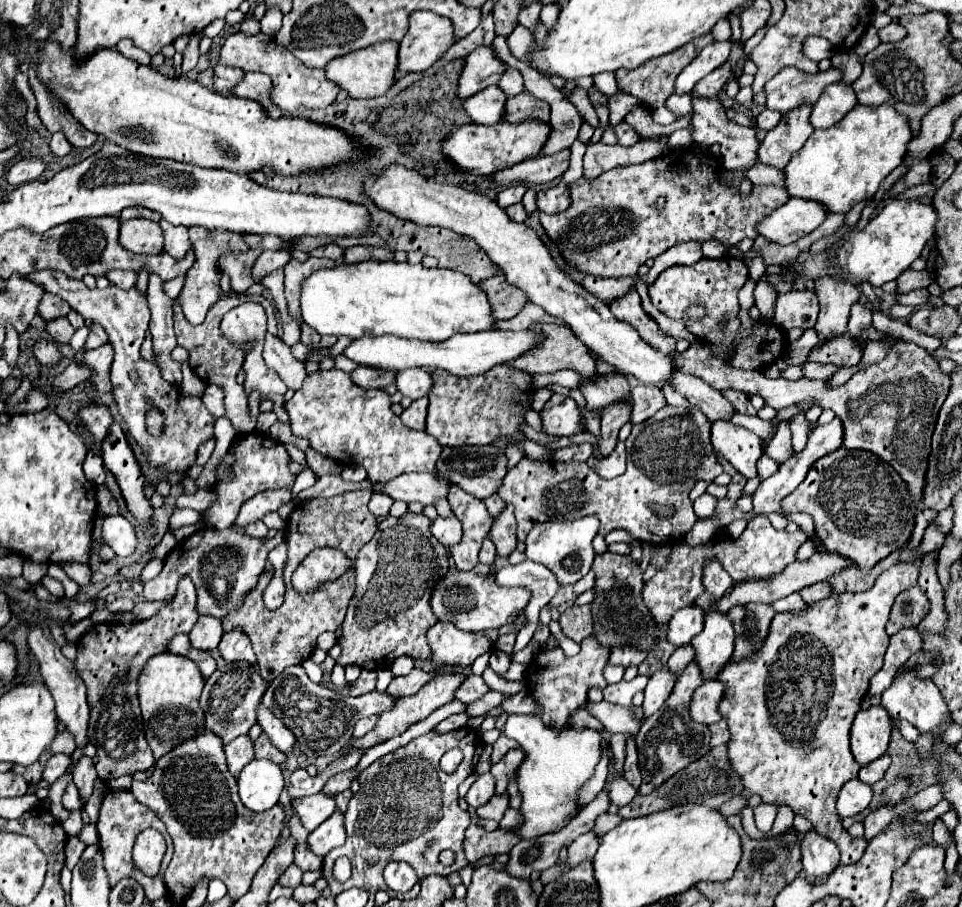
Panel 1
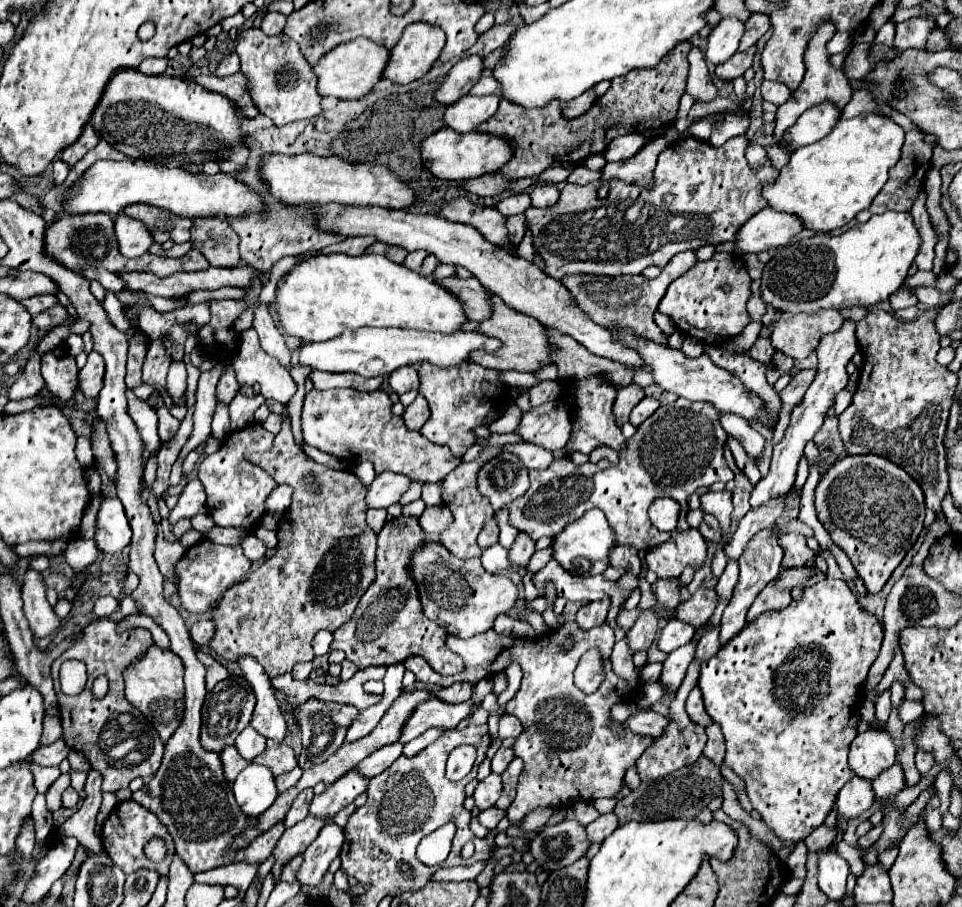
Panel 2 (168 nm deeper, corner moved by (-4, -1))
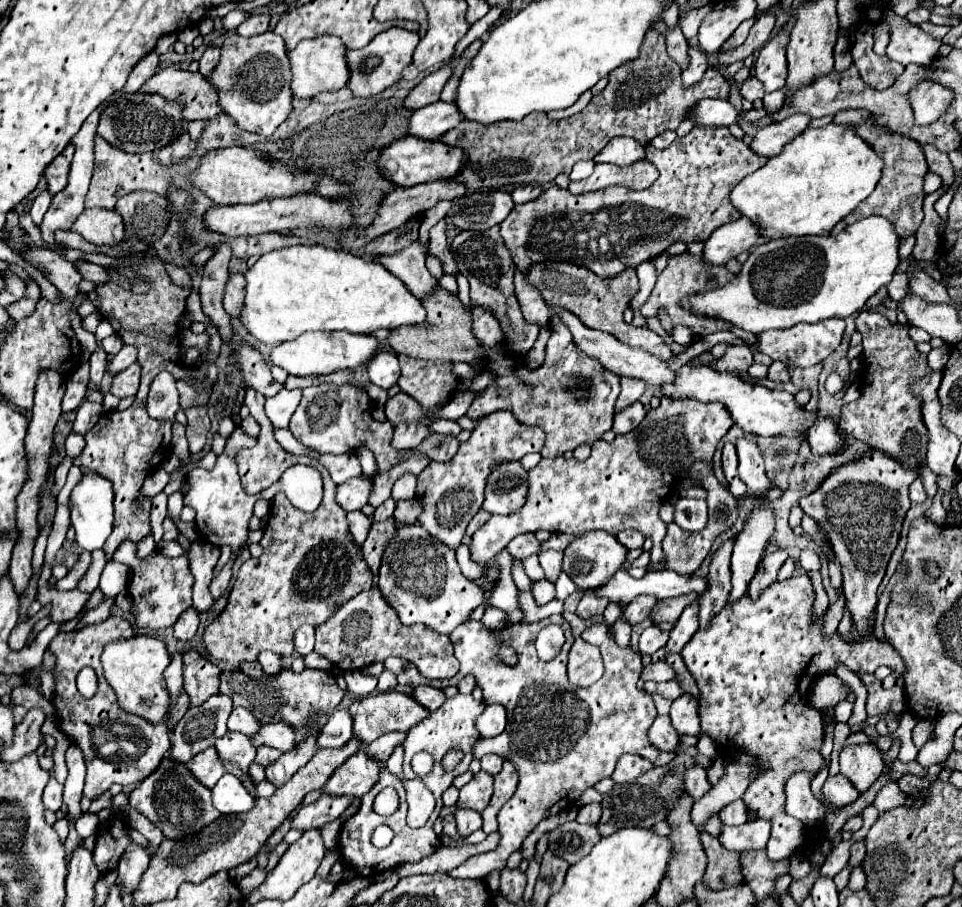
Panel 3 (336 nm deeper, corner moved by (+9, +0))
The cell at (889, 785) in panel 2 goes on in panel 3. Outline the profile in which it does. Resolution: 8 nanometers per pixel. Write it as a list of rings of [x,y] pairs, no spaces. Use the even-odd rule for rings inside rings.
[[[891,780],[891,782],[887,782],[887,784],[877,792],[877,798],[875,798],[873,804],[875,804],[875,808],[877,808],[879,812],[887,812],[887,810],[891,810],[891,808],[903,806],[905,798],[907,798],[907,794],[899,790],[899,786],[897,786],[895,780]]]

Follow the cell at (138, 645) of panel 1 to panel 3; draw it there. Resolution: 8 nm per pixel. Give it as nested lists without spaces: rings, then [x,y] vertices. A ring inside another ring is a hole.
[[[109,616],[105,622],[85,626],[81,630],[59,632],[51,644],[49,652],[55,656],[55,668],[51,670],[55,678],[55,692],[53,692],[53,706],[55,706],[55,722],[59,730],[83,750],[83,758],[87,764],[87,778],[85,778],[85,798],[93,800],[101,796],[113,782],[117,784],[139,784],[147,778],[161,762],[165,752],[169,750],[169,734],[165,724],[149,726],[147,720],[129,714],[119,708],[113,688],[103,678],[101,668],[101,652],[109,642],[127,640],[133,636],[131,622],[121,616]],[[91,666],[99,676],[99,690],[91,700],[79,696],[75,686],[75,678],[79,668]]]

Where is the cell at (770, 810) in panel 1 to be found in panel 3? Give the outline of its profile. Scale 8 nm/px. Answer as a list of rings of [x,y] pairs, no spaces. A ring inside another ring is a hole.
[[[737,800],[737,802],[731,802],[731,804],[727,804],[721,812],[719,812],[719,816],[721,816],[721,822],[723,824],[729,824],[729,826],[739,826],[739,824],[745,824],[747,822],[747,808],[745,808],[745,804],[743,804],[743,800]]]

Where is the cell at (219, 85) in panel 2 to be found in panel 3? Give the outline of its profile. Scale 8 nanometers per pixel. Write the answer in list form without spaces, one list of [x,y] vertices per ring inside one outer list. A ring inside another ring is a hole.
[[[163,68],[141,86],[141,92],[155,92],[169,100],[183,96],[183,116],[187,120],[213,120],[223,114],[217,104],[217,90],[201,72]]]

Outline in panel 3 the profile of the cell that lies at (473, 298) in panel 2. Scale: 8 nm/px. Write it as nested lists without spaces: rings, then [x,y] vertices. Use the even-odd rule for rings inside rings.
[[[413,242],[401,254],[381,256],[379,262],[395,274],[419,300],[431,296],[431,292],[439,286],[439,282],[425,268],[425,246]]]

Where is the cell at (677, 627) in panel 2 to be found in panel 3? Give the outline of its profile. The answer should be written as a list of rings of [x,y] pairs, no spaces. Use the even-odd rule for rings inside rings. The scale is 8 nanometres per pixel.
[[[649,626],[643,630],[641,638],[639,638],[639,650],[641,654],[653,654],[659,648],[663,648],[669,640],[669,632],[661,630],[659,626]]]

